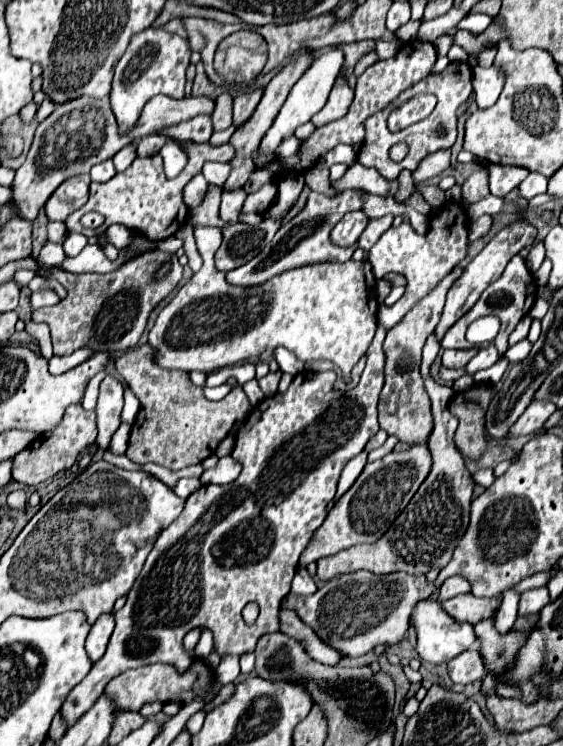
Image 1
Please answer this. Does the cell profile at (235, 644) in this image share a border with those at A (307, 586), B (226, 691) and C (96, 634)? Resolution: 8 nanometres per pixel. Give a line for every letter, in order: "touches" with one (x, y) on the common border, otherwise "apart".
A: touches (292, 579)
B: apart
C: touches (109, 638)

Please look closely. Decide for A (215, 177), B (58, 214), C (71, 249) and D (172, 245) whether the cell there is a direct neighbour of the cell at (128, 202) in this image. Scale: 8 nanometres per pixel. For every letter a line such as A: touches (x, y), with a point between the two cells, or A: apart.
A: touches (213, 161)
B: touches (82, 205)
C: touches (78, 232)
D: touches (165, 238)

